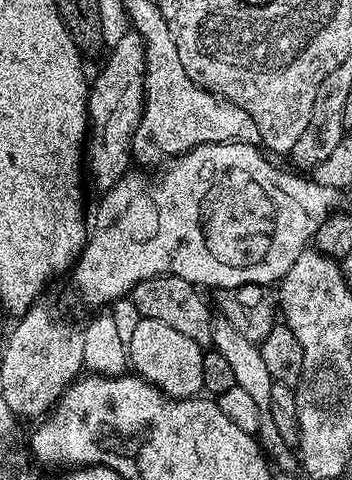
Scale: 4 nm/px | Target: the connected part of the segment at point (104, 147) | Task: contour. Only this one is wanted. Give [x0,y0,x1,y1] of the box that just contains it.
[86,30,148,190]

